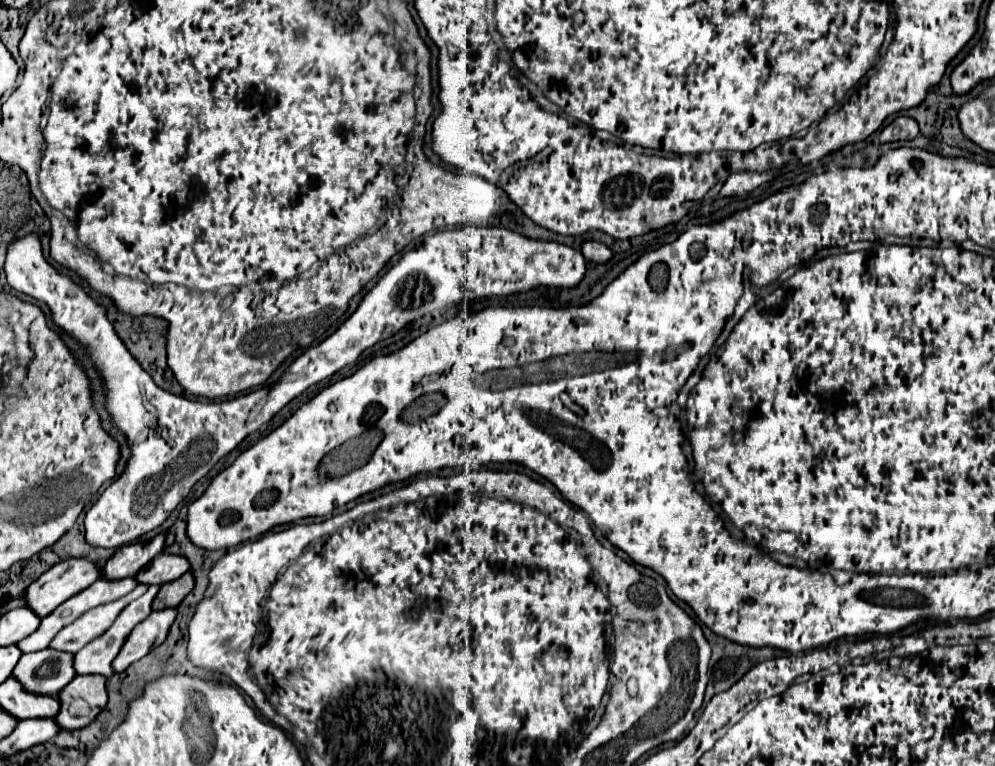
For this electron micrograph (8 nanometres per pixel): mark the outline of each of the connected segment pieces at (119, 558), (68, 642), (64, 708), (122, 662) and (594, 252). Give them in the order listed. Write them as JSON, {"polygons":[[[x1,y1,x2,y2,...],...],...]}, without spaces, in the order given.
{"polygons":[[[158,533,150,541,138,541,132,545,120,547,102,567,104,577,108,579,124,579,136,575,144,565,148,565,156,555,164,551,166,533]],[[140,583,134,591,130,591,128,595,116,599,114,603,106,603,100,607,94,607,90,611,86,611,82,617,78,617,74,623,70,623,68,627,64,627,50,643,52,649,60,649,60,651,70,651,76,653,80,651,84,645,88,645,92,639,104,635,104,631,108,631,112,627,112,623,116,621,116,617,120,615,120,611,132,603,134,599,138,599,144,591,148,589,148,585]],[[78,675,74,677,58,695,60,699,60,713,56,715,56,721,60,721,62,729,82,729,94,721,94,717,104,709,106,705,106,677,100,675]],[[174,607,152,611,146,621,136,625,136,629,132,631,132,637,128,637,128,641,124,643,120,657,116,657,116,661,112,663,114,671,116,673,124,671,130,663,142,659,146,653,150,653,152,649,162,645,166,641,168,631,170,631,174,621,176,621,176,609]],[[584,241,582,253,588,261,594,261,594,263,606,263,612,257,612,251,600,241]]]}

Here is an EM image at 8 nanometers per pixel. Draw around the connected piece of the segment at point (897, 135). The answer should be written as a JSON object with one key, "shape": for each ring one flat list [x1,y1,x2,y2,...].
{"shape":[[896,117,894,123,886,125,880,131,880,143,892,143,892,141,906,141,914,139,918,135,918,123,912,117]]}

